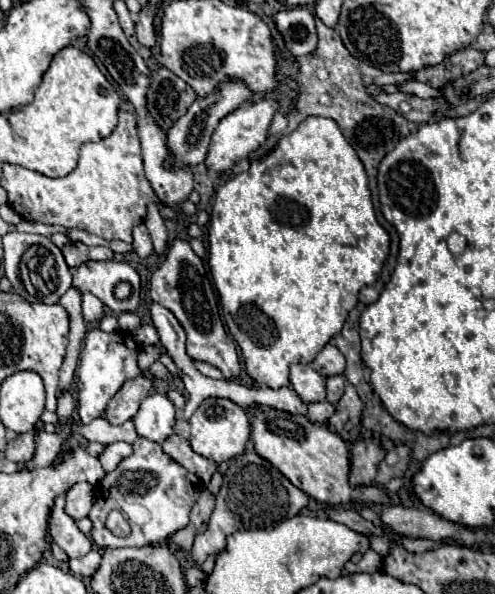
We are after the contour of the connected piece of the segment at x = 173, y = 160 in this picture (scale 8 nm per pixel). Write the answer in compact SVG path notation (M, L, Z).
M240 81L224 83L220 93L210 95L206 99L196 99L194 105L190 105L188 113L182 115L166 135L166 145L168 145L168 153L170 153L166 159L166 165L176 167L176 169L190 169L190 167L196 167L198 163L202 163L208 153L210 135L216 129L216 125L220 123L220 119L226 117L228 113L232 113L234 109L238 109L248 99L252 99L252 93Z

